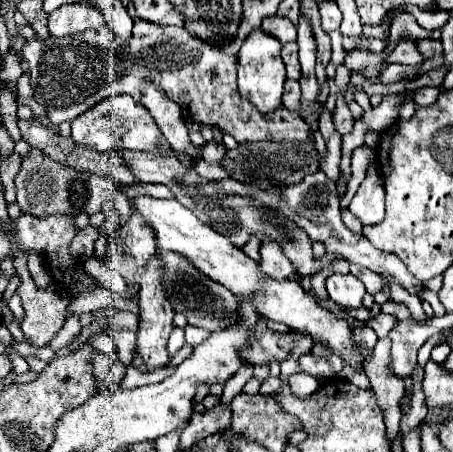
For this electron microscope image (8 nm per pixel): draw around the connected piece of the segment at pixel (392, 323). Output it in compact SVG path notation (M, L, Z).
M380 313L378 317L374 317L374 319L366 321L366 325L368 325L368 327L372 327L380 339L384 339L384 337L390 333L390 329L394 329L394 327L396 327L396 317L386 315L386 313Z

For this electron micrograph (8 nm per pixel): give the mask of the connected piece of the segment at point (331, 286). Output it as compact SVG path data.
M332 273L326 279L326 289L334 303L346 305L346 307L362 307L362 297L366 289L364 285L360 285L360 281L356 281L356 277L352 277L352 273L348 275Z

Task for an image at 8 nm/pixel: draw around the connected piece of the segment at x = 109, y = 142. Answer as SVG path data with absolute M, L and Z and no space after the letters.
M112 97L108 101L100 101L100 105L94 105L88 109L88 113L82 113L72 121L72 139L78 145L96 149L96 151L110 151L112 147L130 149L130 151L144 151L152 155L172 155L172 149L168 149L168 143L164 141L164 135L160 133L158 125L154 123L152 115L144 105L134 103L132 97Z

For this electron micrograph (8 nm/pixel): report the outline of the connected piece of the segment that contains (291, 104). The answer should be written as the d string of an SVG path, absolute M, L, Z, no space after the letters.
M286 79L284 95L282 95L282 105L294 111L298 107L298 103L300 103L300 83L292 81L292 79Z

